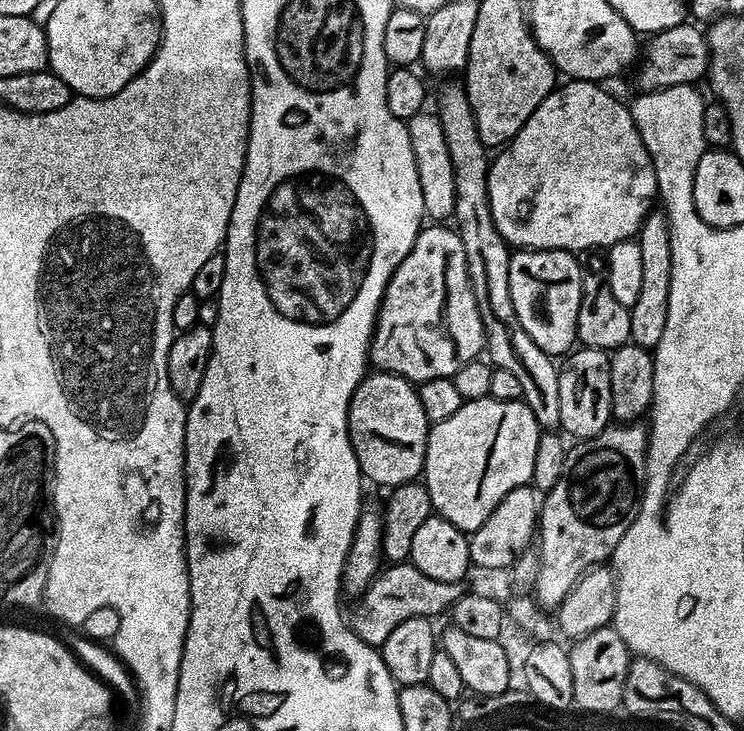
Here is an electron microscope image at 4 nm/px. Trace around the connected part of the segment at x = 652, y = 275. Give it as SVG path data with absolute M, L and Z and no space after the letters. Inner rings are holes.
M654 210L648 214L636 239L642 253L642 277L638 302L628 309L631 343L655 350L662 338L662 330L666 330L666 314L670 310L670 242L668 220L663 211Z

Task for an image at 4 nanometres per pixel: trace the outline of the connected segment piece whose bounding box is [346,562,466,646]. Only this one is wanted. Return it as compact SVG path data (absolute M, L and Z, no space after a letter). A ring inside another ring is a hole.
M410 562L402 564L388 564L360 596L355 597L352 613L347 613L349 628L362 642L379 646L390 638L390 630L394 626L402 626L415 616L437 618L447 613L458 602L458 598L466 595L465 585L461 581L442 582L442 578L430 578L430 574L422 574Z

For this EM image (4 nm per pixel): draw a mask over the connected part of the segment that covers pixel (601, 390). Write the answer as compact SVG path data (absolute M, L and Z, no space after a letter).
M580 346L563 361L565 364L562 364L560 368L560 381L558 382L559 427L565 428L563 431L569 437L571 437L570 435L576 436L577 441L594 438L599 432L609 427L610 421L613 419L612 399L610 398L611 361L611 355L603 348Z

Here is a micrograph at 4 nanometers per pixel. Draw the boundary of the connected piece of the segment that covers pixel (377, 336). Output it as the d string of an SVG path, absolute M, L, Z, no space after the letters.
M432 226L436 228L421 227L419 234L416 236L414 246L410 250L410 254L406 254L406 258L402 258L395 270L392 271L390 282L384 291L384 297L380 303L380 312L376 315L376 328L372 331L372 346L370 349L370 360L379 371L391 372L393 376L403 376L409 382L423 382L425 380L433 380L434 378L442 378L447 376L451 378L461 364L477 359L485 351L484 327L482 326L482 318L478 314L478 302L474 302L474 289L472 288L472 280L469 276L469 268L466 256L466 250L463 249L462 238L455 227L449 226Z

